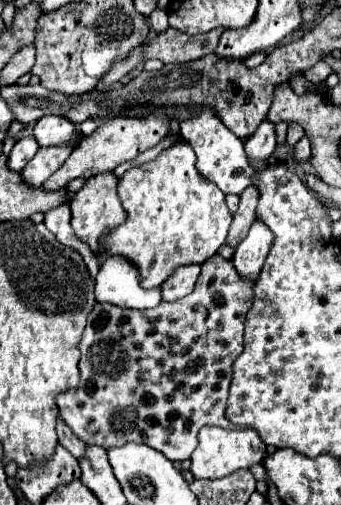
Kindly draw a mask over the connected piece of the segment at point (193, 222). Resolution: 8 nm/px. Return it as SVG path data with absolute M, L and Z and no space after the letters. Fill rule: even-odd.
M185 142L163 150L153 162L127 170L119 178L119 198L123 202L123 208L127 210L127 220L121 226L105 230L105 234L99 238L99 250L93 254L99 266L103 266L103 262L113 256L129 260L139 270L141 286L145 290L159 288L179 266L207 262L225 242L231 222L225 194L221 194L221 190L217 190L217 186L213 186L211 182L205 182L205 178L199 178L195 168L195 152Z

